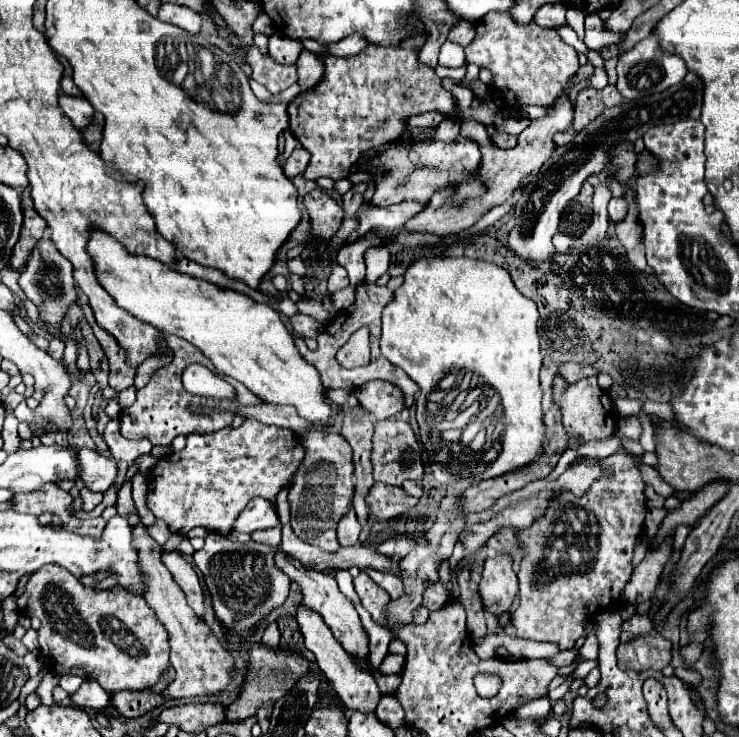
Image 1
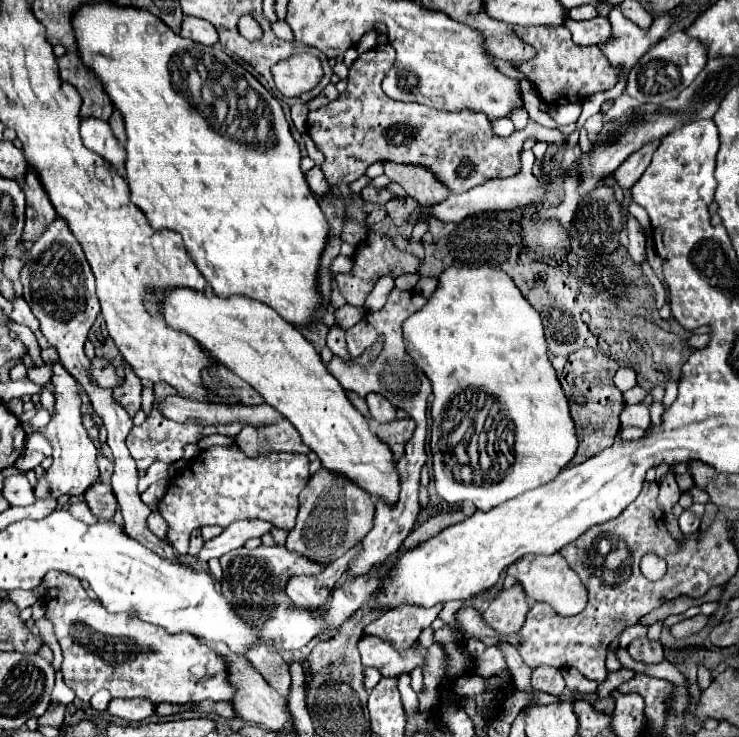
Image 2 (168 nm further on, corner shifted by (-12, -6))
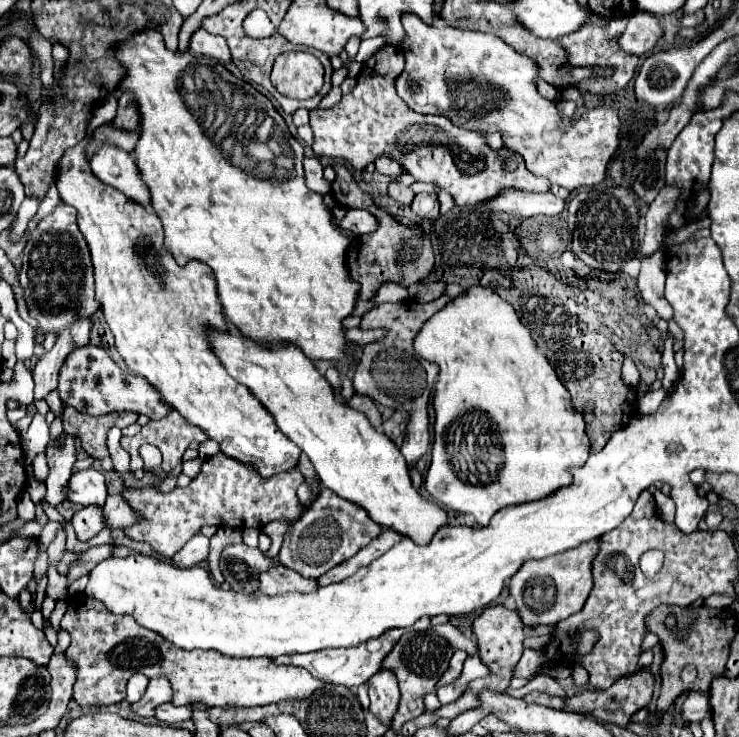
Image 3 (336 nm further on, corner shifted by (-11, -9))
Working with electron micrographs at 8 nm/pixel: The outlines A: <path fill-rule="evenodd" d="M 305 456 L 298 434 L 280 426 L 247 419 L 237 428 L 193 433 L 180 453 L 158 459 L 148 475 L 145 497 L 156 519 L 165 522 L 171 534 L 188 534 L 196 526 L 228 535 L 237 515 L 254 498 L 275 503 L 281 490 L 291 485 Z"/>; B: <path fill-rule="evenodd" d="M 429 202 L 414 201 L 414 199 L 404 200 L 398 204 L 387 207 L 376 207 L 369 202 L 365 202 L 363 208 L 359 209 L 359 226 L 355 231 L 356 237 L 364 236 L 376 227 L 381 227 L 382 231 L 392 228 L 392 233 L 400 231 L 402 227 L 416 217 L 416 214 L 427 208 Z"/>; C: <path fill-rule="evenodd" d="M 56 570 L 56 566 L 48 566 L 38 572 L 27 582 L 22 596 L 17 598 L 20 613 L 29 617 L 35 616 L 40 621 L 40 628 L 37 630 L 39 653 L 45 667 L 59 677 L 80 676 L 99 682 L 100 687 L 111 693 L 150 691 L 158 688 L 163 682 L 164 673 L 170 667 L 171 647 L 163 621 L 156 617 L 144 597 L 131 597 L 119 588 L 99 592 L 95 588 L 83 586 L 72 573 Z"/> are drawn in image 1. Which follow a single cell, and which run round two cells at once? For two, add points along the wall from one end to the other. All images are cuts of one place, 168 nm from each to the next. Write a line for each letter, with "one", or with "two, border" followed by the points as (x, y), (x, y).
A: one
B: one
C: one

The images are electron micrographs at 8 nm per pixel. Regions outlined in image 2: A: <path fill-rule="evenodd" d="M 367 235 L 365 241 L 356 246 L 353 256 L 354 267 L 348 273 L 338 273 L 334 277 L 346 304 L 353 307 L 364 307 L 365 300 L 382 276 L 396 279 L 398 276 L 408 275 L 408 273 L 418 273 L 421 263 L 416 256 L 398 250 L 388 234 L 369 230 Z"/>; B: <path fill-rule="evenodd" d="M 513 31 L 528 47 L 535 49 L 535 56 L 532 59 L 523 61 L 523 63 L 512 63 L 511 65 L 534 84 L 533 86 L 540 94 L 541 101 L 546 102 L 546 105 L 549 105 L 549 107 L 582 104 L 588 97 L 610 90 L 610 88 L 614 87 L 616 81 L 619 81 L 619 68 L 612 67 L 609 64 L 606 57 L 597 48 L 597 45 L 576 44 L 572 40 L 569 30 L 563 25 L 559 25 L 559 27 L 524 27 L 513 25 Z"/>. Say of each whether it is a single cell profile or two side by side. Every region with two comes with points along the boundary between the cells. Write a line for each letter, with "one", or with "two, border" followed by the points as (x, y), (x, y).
A: one
B: one

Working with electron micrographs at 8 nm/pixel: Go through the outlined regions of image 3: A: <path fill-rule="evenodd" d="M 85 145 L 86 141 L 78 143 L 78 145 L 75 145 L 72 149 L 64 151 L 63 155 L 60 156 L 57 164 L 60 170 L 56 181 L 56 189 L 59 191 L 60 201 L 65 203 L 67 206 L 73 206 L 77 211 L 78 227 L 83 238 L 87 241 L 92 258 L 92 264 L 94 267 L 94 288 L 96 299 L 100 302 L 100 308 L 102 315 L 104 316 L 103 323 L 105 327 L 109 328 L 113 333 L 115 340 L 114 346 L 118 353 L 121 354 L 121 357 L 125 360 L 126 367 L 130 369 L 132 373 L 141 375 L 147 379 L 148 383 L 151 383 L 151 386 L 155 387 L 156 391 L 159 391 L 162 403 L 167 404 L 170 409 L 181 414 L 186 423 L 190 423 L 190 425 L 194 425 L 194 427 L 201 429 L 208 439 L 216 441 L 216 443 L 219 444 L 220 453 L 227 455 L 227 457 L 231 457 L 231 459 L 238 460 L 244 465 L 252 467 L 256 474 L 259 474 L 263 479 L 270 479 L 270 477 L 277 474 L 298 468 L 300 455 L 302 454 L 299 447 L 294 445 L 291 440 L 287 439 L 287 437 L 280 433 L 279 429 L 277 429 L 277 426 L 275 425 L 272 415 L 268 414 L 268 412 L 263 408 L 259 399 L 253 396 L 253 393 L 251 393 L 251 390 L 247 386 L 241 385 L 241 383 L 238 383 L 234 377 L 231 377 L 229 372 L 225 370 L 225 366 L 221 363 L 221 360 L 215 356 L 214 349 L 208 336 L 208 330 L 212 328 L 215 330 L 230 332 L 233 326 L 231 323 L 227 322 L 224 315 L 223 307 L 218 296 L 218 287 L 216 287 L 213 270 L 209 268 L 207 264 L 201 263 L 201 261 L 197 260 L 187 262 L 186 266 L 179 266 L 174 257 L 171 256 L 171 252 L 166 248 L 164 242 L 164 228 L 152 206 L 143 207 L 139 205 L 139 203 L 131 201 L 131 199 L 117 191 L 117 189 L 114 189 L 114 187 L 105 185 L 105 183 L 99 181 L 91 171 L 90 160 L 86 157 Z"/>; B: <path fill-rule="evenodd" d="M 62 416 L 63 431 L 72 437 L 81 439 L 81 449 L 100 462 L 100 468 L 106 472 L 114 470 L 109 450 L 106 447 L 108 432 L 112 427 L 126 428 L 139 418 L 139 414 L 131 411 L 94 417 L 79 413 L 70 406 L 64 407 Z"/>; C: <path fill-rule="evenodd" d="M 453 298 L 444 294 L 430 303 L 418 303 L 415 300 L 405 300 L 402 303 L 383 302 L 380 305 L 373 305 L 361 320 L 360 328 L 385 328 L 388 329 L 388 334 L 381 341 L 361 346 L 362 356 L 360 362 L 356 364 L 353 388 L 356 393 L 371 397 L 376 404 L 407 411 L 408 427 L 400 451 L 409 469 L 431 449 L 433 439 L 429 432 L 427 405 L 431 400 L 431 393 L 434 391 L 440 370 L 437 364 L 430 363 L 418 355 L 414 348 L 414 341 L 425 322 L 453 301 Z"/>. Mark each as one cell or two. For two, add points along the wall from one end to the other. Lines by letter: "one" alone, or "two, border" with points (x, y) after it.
A: one
B: one
C: one

